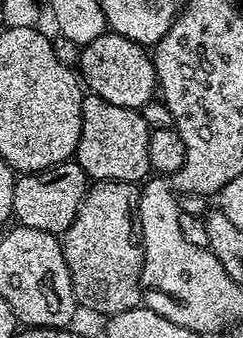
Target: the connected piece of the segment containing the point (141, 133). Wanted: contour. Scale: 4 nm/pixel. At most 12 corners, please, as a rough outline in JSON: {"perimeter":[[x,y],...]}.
{"perimeter":[[83,95],[76,163],[91,181],[152,172],[139,109]]}

